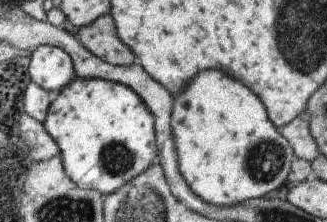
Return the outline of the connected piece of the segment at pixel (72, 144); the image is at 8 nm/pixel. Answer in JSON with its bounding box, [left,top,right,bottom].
[45,77,160,194]

